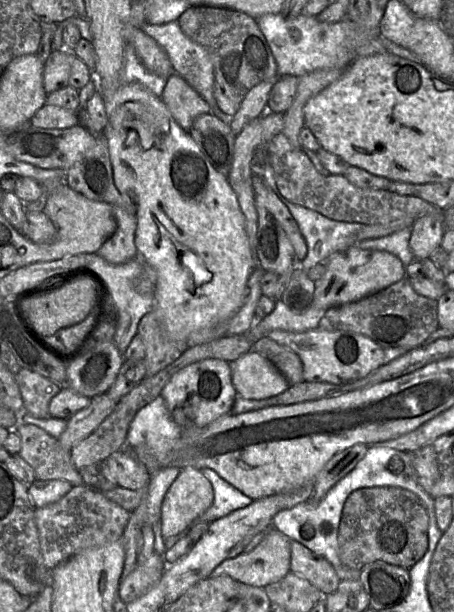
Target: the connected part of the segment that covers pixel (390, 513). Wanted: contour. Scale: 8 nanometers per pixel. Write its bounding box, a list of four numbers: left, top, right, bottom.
[337,486,428,570]

